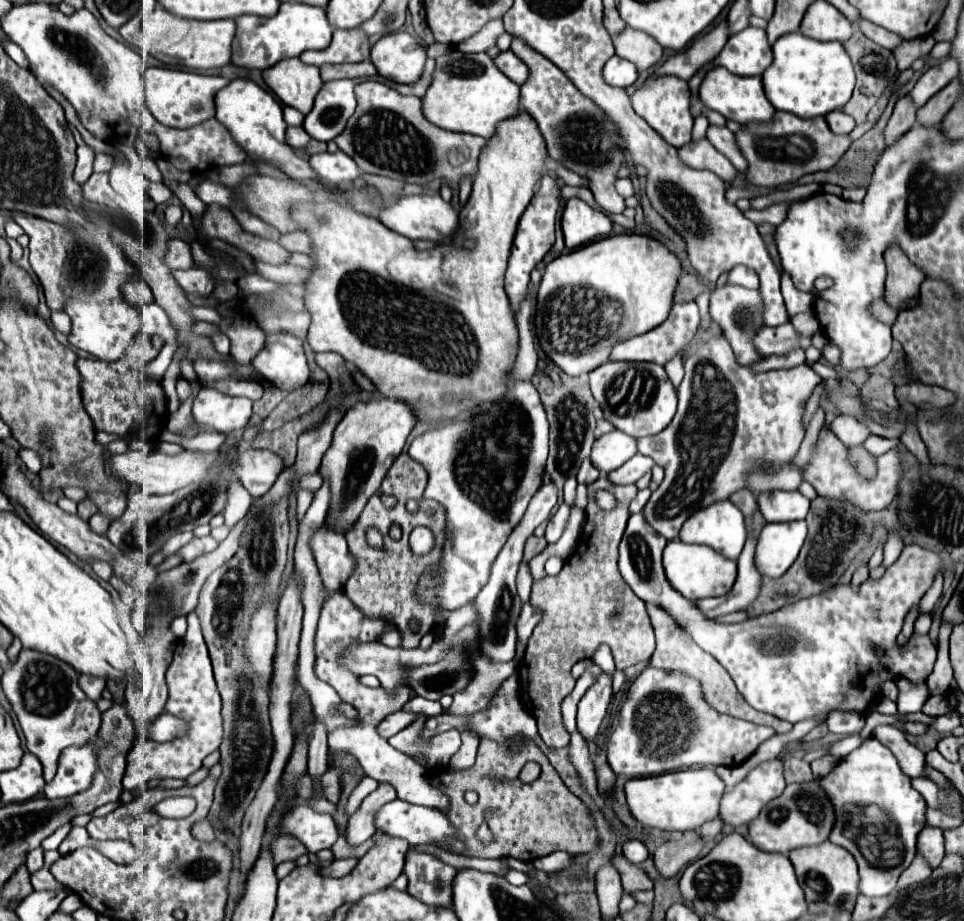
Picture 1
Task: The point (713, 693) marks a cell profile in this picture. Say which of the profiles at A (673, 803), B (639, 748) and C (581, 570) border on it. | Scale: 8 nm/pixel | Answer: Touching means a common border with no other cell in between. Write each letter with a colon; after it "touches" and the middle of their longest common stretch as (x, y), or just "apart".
A: apart
B: touches (709, 703)
C: touches (653, 630)

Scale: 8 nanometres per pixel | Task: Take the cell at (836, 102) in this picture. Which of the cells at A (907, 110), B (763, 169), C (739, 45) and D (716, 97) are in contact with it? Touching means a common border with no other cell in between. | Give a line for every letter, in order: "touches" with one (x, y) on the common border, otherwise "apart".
A: apart
B: touches (799, 116)
C: touches (771, 61)
D: touches (765, 94)

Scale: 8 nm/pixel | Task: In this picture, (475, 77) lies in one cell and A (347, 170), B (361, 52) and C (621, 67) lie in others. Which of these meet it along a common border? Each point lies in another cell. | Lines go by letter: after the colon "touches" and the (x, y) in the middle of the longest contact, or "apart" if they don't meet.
A: apart
B: apart
C: apart

